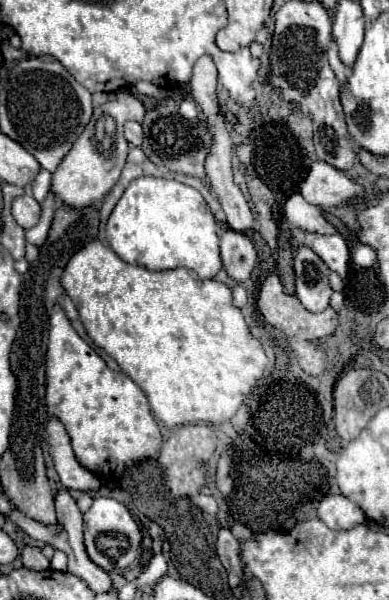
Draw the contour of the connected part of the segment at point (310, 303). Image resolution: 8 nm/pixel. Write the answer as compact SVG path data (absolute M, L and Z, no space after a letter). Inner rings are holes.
M312 249L294 253L296 297L310 313L322 313L328 307L332 289L328 285L328 267Z

